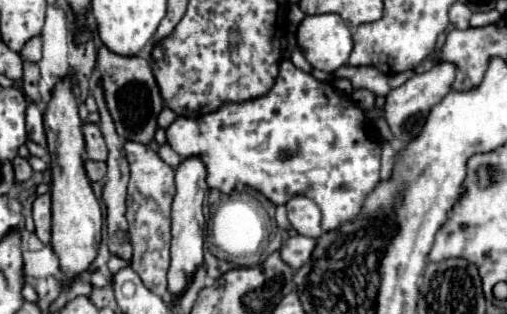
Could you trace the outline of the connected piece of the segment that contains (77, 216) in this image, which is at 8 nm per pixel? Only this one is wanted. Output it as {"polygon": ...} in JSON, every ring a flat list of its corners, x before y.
{"polygon":[[65,77,61,83,55,85,51,93,51,101,47,103,47,111,43,113,49,153,51,153,51,171,53,171,53,187,51,187,51,199,53,199,53,239,51,247,55,249,61,271,69,277,79,275,89,269,91,261,97,255,99,241,101,241,101,225,103,215,99,201,91,189,91,181,85,173,85,139,81,131,81,119,79,119,79,107,77,97,73,93,73,81,71,77]]}

